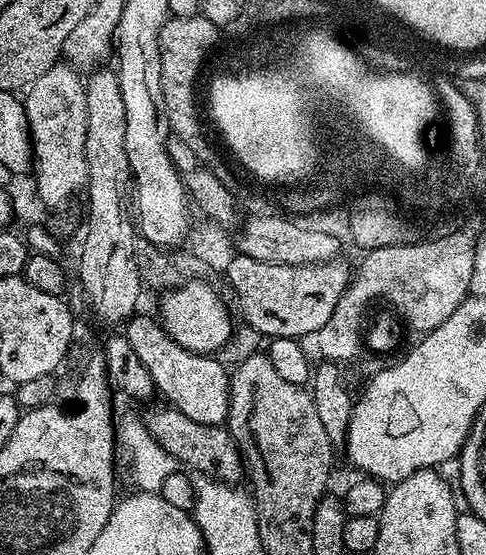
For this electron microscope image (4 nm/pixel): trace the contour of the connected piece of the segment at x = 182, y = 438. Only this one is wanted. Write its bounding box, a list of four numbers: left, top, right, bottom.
[143,407,245,486]

